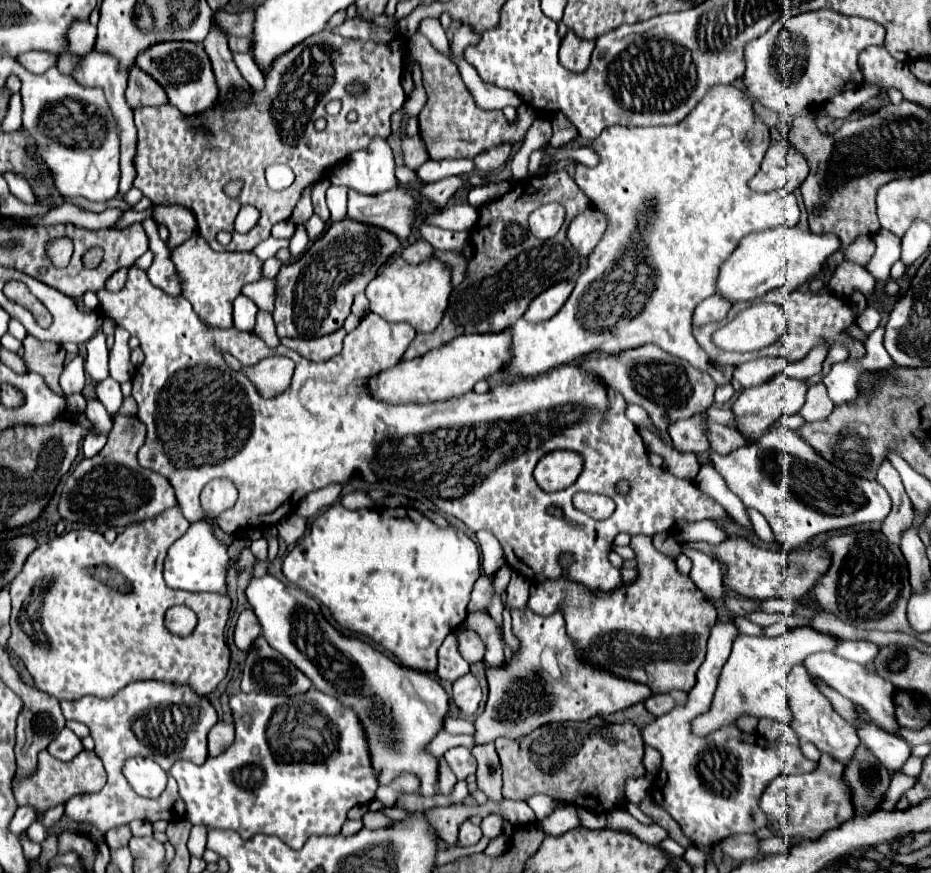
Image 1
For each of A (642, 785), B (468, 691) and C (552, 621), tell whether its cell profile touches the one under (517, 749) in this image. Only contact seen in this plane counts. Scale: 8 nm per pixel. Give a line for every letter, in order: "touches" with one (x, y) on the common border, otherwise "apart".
A: touches (625, 782)
B: apart
C: touches (545, 724)

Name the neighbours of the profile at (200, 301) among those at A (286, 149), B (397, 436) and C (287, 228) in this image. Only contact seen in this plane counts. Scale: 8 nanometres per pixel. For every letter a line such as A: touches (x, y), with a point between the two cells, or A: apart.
A: touches (220, 251)
B: touches (200, 317)
C: apart

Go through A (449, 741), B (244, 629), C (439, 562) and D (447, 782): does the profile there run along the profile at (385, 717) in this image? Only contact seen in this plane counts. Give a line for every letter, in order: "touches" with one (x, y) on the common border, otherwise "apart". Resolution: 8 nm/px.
A: touches (427, 746)
B: touches (257, 619)
C: touches (391, 656)
D: touches (437, 775)

